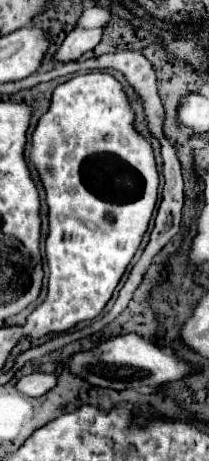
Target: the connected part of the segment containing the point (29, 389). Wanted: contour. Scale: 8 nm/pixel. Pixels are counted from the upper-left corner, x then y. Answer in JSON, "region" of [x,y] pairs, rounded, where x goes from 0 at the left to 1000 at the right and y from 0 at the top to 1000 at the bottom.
{"region":[[[163,805],[144,813],[115,813],[86,826],[86,844],[144,861],[191,861],[211,852],[230,852],[258,835],[278,831],[278,818],[258,809],[201,809],[201,805]]]}

